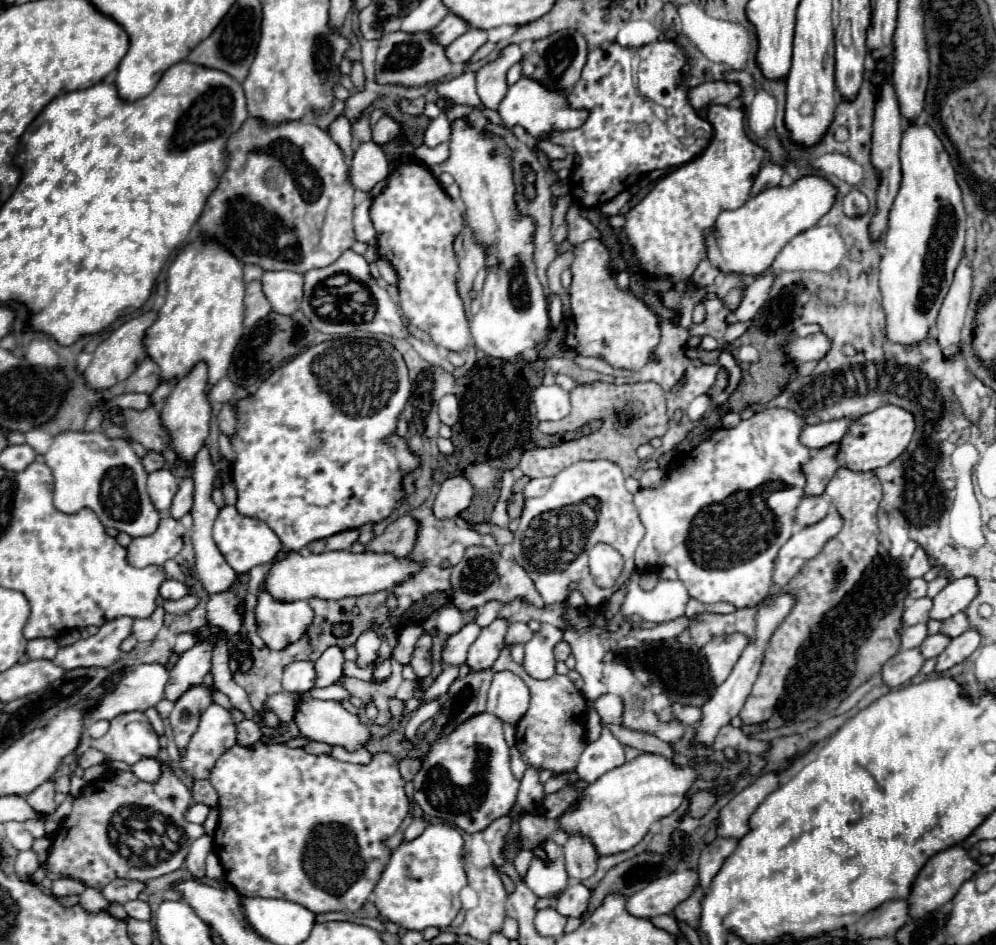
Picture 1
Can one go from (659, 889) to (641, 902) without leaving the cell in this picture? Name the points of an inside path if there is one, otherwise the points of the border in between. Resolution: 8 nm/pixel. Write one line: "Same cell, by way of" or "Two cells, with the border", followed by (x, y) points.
Same cell, by way of (644, 897)

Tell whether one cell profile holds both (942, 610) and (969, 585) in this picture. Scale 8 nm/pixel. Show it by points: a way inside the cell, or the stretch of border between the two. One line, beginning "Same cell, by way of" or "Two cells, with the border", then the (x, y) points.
Same cell, by way of (941, 608)

